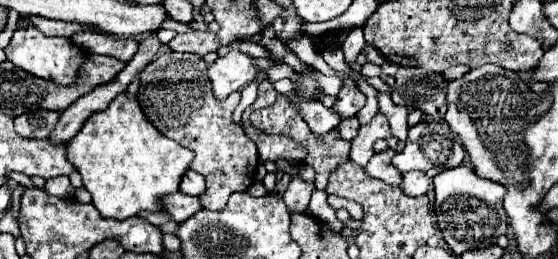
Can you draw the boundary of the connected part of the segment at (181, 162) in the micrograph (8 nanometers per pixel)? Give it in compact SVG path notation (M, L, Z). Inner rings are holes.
M121 92L119 96L113 98L113 102L105 110L93 112L87 118L79 134L67 144L67 156L81 174L83 188L93 196L93 206L101 212L103 218L115 220L127 220L143 210L163 212L159 196L179 190L181 178L193 160L193 152L189 148L179 146L177 142L165 138L161 132L155 130L155 126L145 118L137 98L127 96L127 92Z

